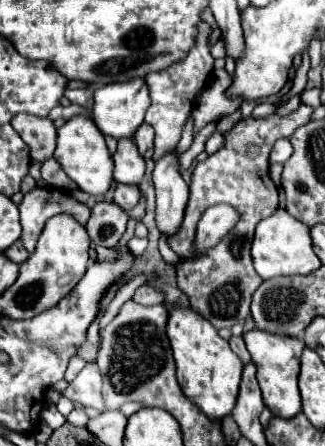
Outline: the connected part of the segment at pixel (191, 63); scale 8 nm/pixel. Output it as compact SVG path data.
M203 21L199 23L199 33L195 39L195 45L191 47L189 55L179 61L173 63L171 67L163 69L163 71L155 71L145 75L145 81L149 85L151 91L151 105L148 108L144 122L148 123L155 129L155 147L153 147L153 161L157 161L167 149L175 147L183 125L187 121L187 115L193 109L193 99L199 95L199 91L205 87L211 71L213 71L213 57L211 57L211 27Z

